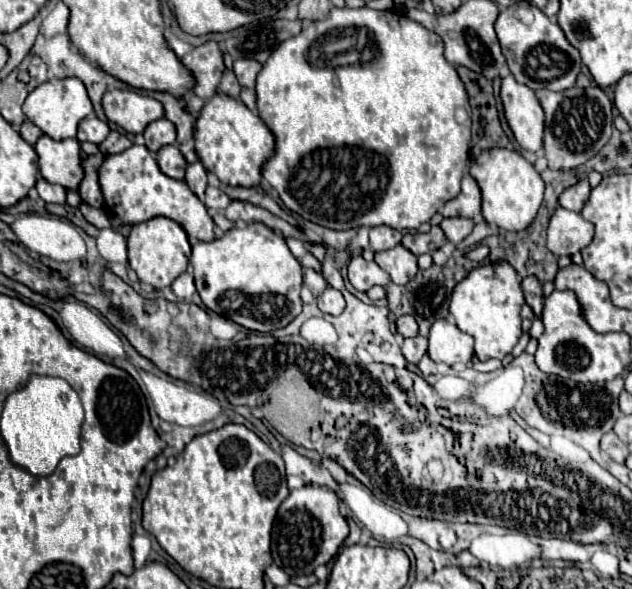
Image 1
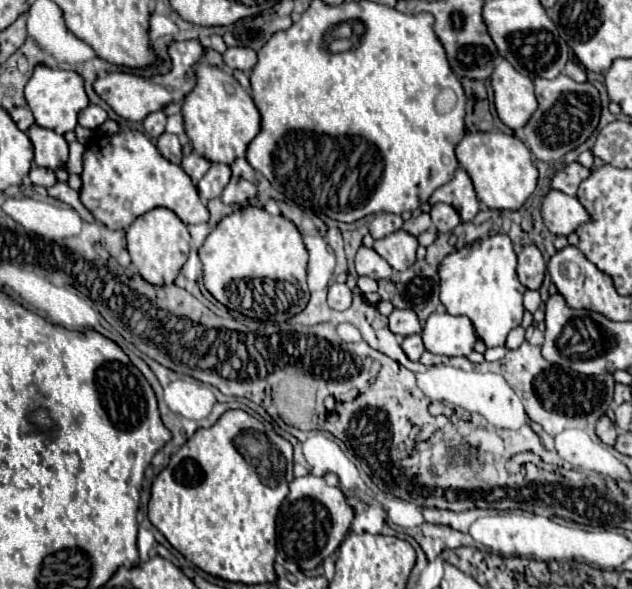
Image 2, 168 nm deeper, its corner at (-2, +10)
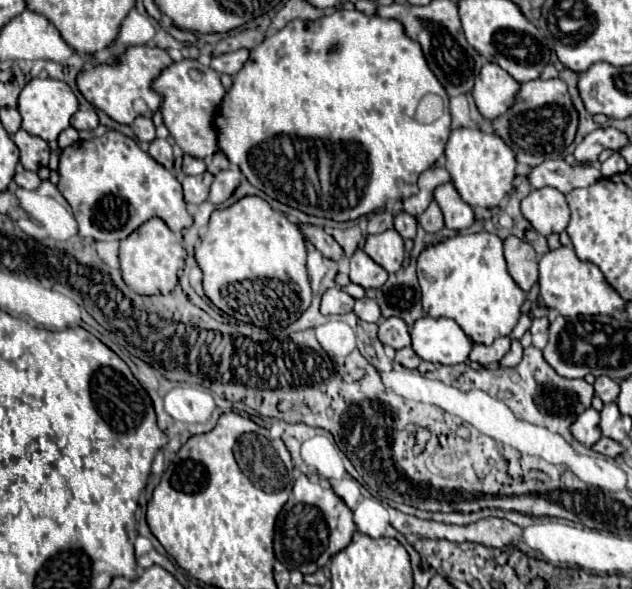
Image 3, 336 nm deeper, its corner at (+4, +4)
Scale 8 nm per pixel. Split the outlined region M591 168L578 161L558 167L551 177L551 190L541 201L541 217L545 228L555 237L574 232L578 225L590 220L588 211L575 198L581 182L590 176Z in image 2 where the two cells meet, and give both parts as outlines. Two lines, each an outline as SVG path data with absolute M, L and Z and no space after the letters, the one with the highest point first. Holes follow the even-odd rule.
M578 161L558 167L551 177L551 189L560 190L568 196L575 196L581 182L590 176L591 168L584 167Z
M551 189L541 201L541 217L545 228L555 237L574 232L578 225L590 220L588 211L575 196Z

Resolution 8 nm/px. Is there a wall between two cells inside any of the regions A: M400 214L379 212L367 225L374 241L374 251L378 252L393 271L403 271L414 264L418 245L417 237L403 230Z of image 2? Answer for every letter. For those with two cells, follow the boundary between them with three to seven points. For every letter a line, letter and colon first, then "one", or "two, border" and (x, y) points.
A: two, border (402, 229), (392, 231), (375, 240)

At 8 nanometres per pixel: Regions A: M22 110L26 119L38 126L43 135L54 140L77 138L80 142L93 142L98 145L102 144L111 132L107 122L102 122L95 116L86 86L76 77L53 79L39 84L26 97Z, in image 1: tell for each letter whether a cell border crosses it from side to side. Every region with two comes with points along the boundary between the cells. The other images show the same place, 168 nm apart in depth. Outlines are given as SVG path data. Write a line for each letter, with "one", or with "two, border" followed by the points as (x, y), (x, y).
A: two, border (93, 113), (87, 115), (77, 125), (76, 137)

